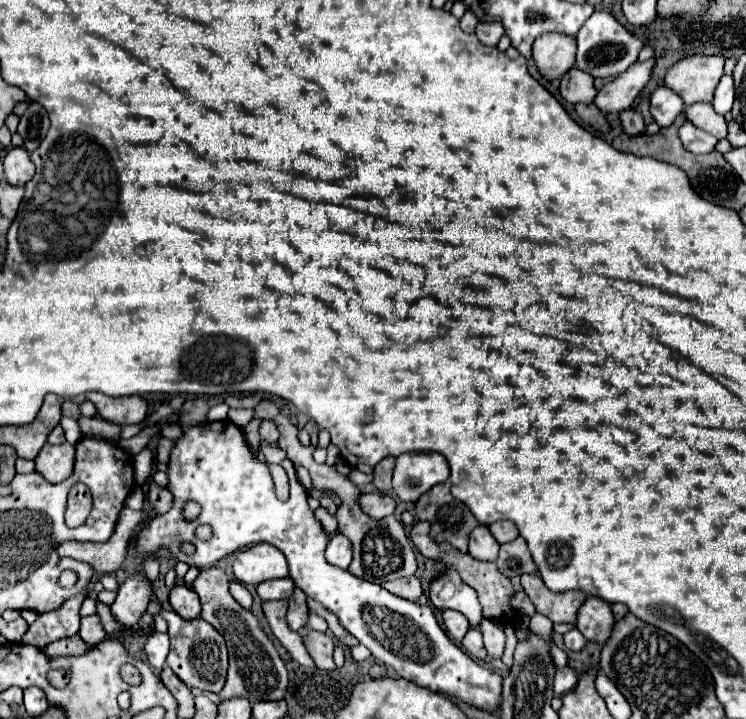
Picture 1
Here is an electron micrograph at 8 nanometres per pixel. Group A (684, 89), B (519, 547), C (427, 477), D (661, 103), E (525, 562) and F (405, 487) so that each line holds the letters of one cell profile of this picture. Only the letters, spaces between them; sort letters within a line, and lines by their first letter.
A
B E
C F
D

